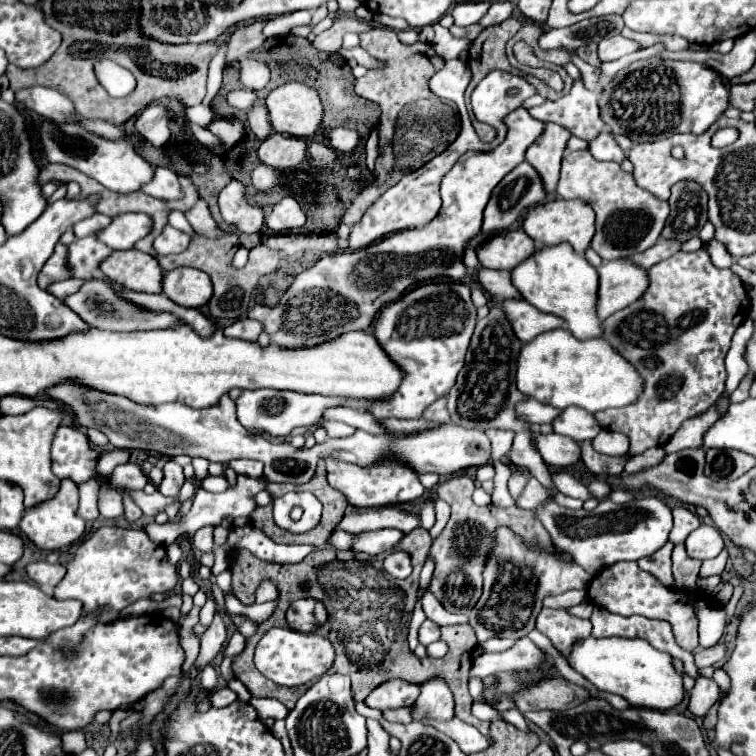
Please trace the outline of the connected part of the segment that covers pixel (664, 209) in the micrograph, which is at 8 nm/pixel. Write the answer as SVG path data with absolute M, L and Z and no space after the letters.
M589 150L567 152L563 156L561 178L557 184L557 196L563 200L585 200L591 204L597 216L597 232L591 240L591 248L603 260L617 260L639 254L651 248L669 216L669 202L651 196L651 192L639 188L631 174L623 172L615 162L599 162Z

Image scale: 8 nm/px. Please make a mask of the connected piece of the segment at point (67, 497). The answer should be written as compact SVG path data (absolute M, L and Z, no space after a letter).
M61 480L61 488L59 488L55 498L45 500L39 506L25 508L25 514L23 514L19 528L27 534L27 538L33 544L37 544L43 550L59 550L63 546L69 546L75 540L79 540L79 536L85 530L85 522L75 514L77 502L79 502L79 490L75 488L75 484L71 480Z

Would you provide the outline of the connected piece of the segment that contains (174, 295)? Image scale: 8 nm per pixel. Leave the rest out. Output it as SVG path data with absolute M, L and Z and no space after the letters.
M175 268L165 274L163 292L185 308L201 308L213 296L213 284L209 276L197 268Z

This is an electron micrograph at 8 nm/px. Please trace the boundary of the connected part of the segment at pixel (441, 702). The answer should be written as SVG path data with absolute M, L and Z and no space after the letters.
M433 676L431 680L421 684L421 694L417 702L413 704L413 716L415 720L421 720L425 716L437 718L437 720L449 720L453 718L453 694L443 680L443 676Z

